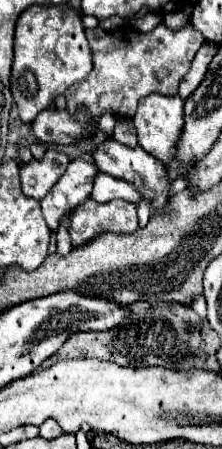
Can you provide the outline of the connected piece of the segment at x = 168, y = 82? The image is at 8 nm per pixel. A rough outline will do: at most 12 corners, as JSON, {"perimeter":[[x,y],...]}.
{"perimeter":[[188,22],[86,30],[94,68],[66,90],[94,120],[178,94],[204,44]]}

